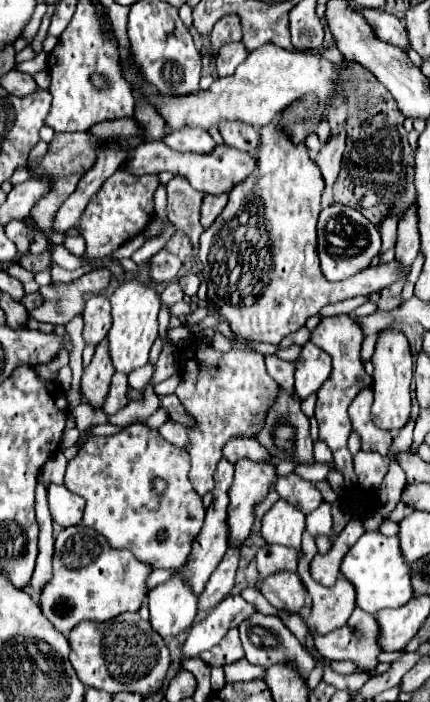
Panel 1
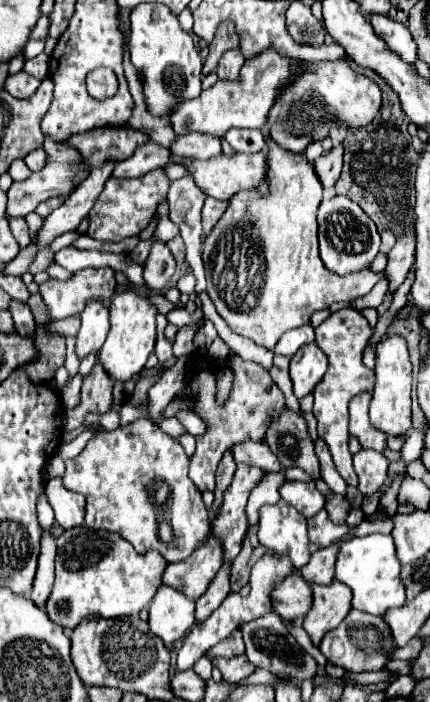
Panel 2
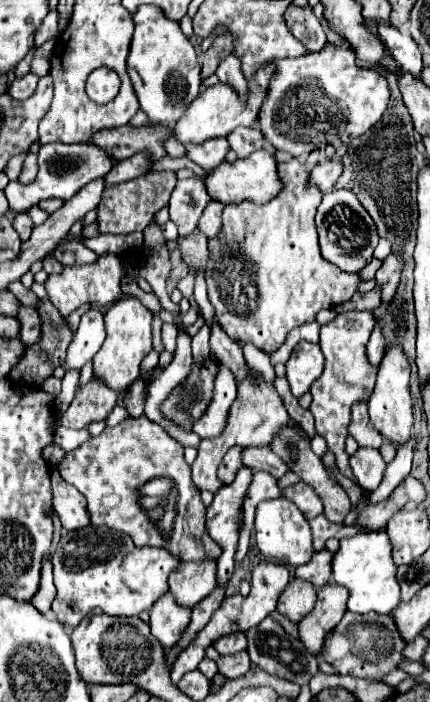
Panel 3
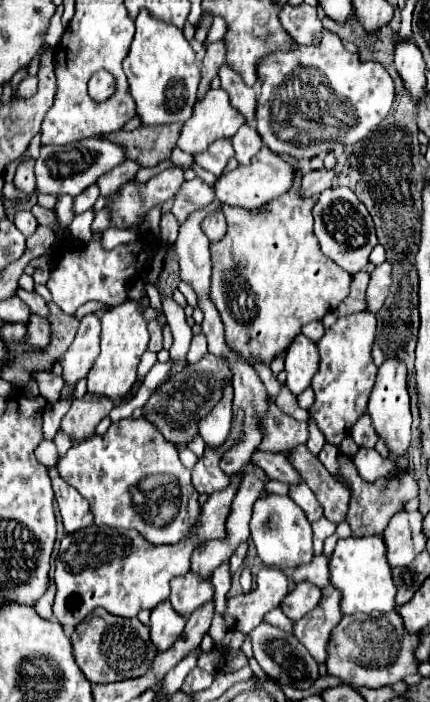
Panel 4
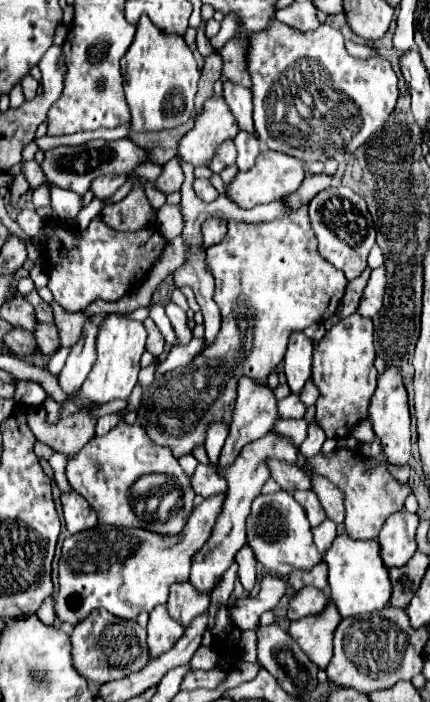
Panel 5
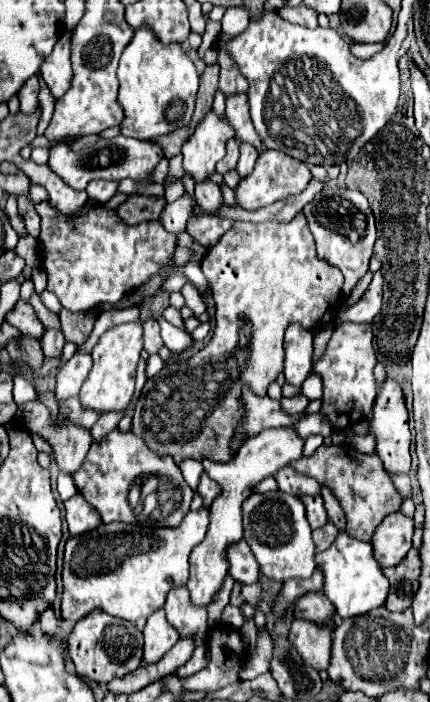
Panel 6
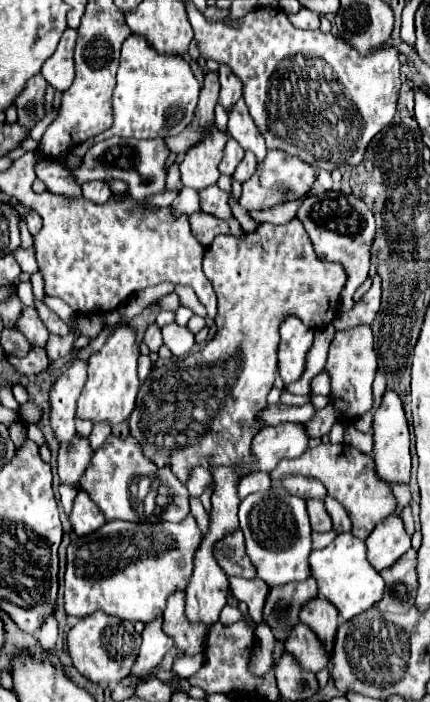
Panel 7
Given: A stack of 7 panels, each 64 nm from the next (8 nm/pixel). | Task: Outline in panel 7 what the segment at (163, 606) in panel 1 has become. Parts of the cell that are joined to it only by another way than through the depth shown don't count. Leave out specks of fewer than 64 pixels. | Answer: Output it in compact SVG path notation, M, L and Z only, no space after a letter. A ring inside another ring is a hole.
M162 618L146 624L142 632L142 646L130 674L144 674L144 670L156 670L164 654L172 648L172 640L162 632Z

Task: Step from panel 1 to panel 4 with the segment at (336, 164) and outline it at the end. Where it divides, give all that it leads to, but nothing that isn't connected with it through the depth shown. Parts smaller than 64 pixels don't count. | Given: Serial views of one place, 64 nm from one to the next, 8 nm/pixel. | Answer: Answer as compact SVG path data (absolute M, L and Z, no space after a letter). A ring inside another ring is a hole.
M312 170L302 176L300 184L300 196L318 196L326 188L332 186L336 172L334 170Z

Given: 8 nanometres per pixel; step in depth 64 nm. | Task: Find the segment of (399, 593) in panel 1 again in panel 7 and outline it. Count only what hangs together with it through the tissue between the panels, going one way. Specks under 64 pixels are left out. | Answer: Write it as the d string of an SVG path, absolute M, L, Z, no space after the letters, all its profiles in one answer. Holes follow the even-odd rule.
M350 532L338 534L334 542L330 542L324 550L312 550L310 552L310 572L312 578L316 578L318 592L326 600L330 600L344 622L354 618L356 614L372 608L384 592L384 580L382 576L368 564L366 560L366 544L352 536Z

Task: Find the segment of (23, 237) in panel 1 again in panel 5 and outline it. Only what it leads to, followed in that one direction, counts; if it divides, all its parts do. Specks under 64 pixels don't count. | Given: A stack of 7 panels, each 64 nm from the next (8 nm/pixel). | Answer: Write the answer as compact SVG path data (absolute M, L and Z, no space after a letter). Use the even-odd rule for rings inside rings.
M22 210L16 218L16 222L22 226L22 230L28 234L28 236L36 236L40 230L42 230L42 218L34 212L34 210Z

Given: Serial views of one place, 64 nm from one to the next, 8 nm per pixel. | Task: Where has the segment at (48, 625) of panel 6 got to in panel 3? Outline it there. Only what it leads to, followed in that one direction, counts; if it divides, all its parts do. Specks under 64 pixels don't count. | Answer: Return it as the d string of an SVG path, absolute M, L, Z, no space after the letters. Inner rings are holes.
M46 558L42 568L42 584L30 602L36 606L36 610L40 610L42 614L48 614L54 596L56 596L56 586L52 582L52 564L50 564L50 558Z

